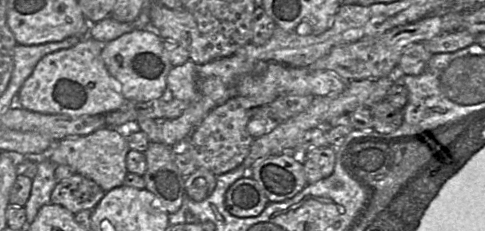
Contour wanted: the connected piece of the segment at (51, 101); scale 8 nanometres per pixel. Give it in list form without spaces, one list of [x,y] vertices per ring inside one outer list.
[[[87,36],[69,49],[45,55],[17,94],[20,106],[33,112],[69,116],[100,115],[119,109],[126,98],[101,57],[105,43]]]

